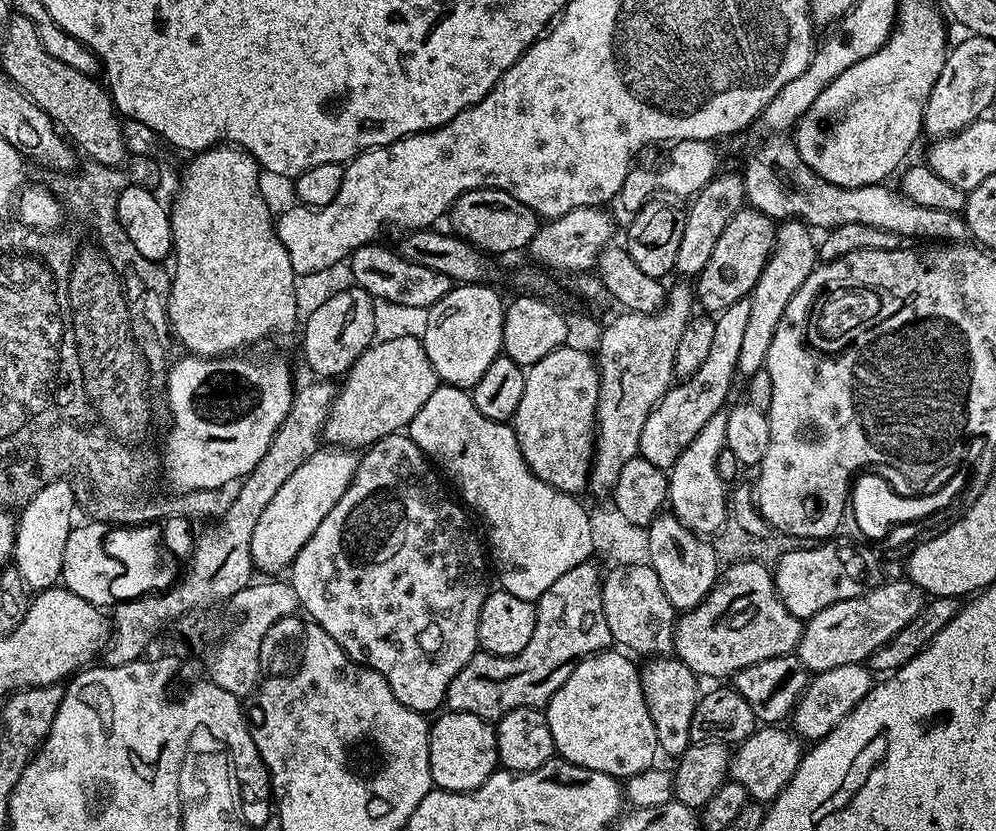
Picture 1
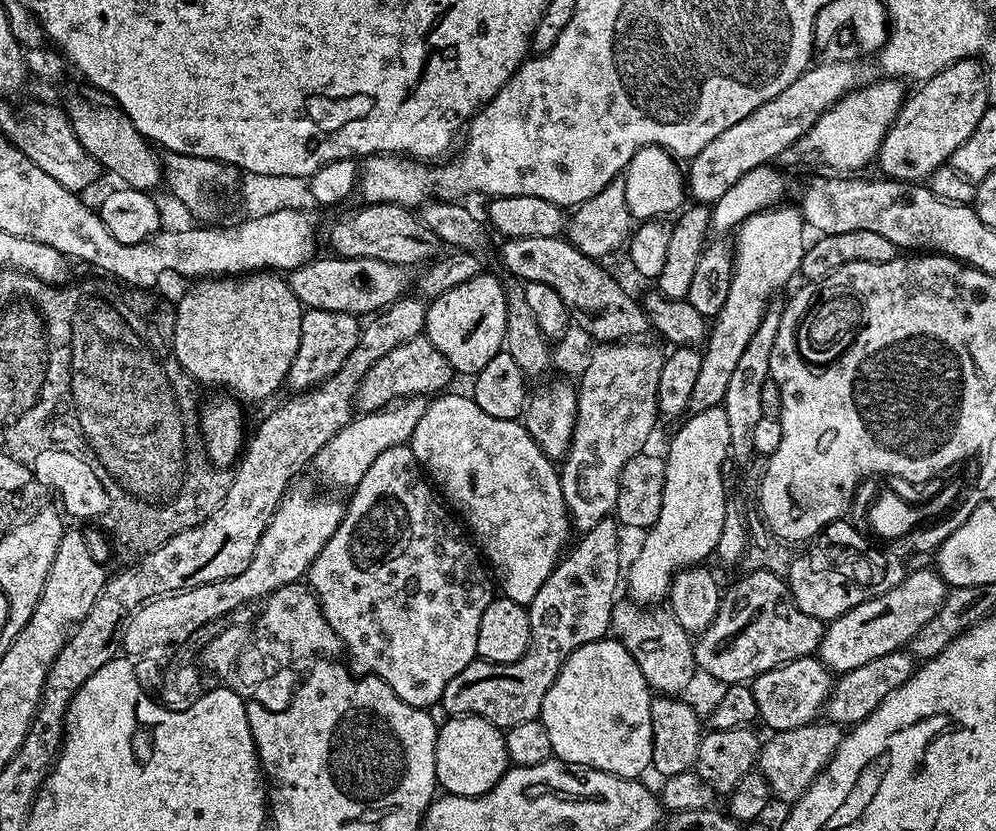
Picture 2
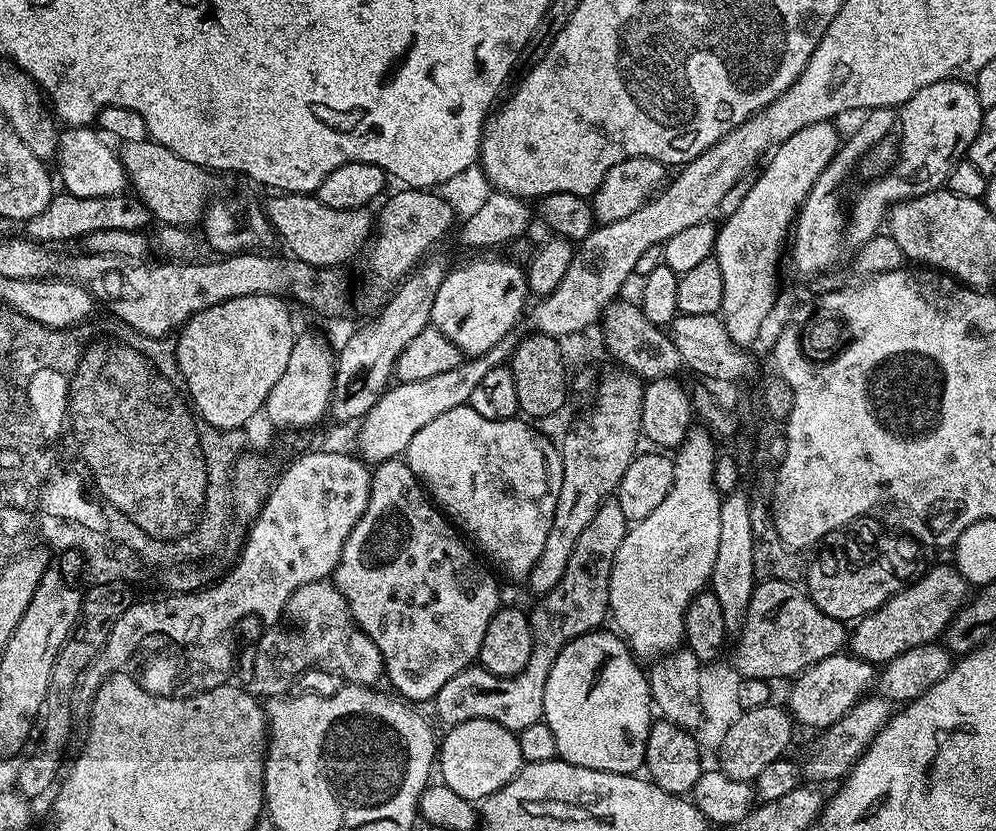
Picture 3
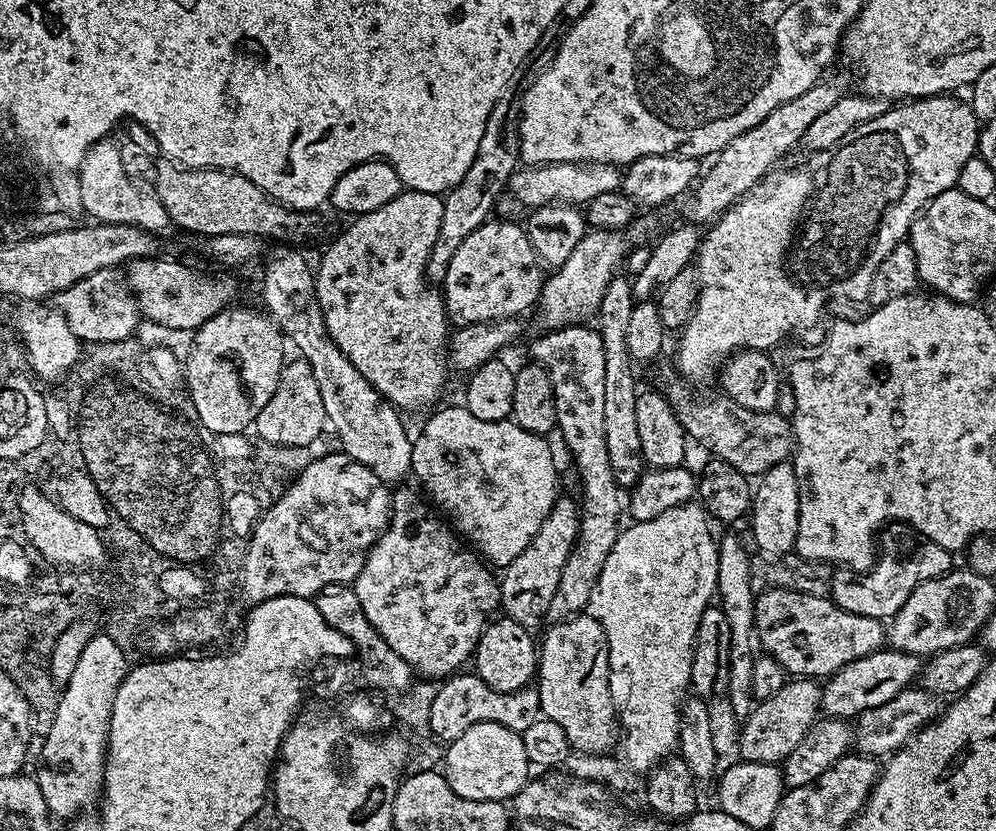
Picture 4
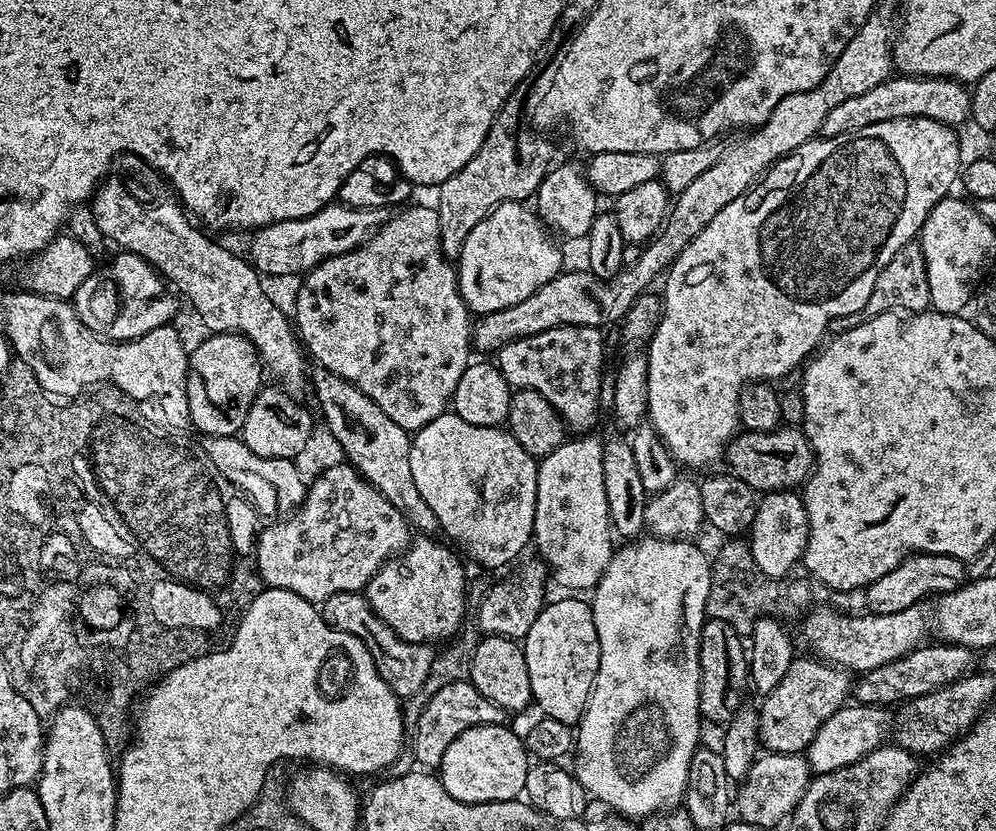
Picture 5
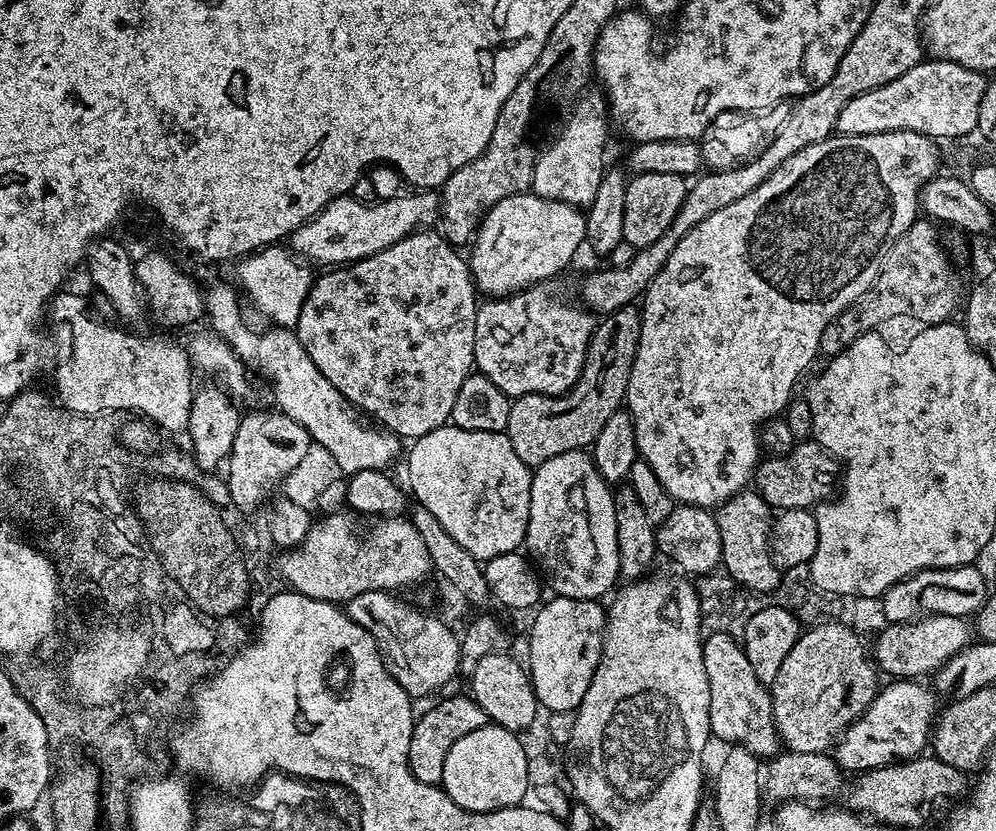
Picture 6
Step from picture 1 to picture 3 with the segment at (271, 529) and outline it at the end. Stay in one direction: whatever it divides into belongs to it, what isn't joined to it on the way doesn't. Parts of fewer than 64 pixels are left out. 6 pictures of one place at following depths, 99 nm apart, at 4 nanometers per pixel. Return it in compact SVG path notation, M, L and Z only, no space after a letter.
M509 334L502 338L490 350L486 350L480 356L461 359L454 370L445 370L442 374L434 374L430 378L421 380L405 380L396 382L389 387L378 402L359 421L356 433L355 451L359 459L369 466L383 464L385 460L394 460L403 457L410 446L410 438L422 430L434 418L446 414L458 406L468 404L471 401L474 389L482 383L482 378L490 374L490 370L505 367L511 361L518 343L517 337Z

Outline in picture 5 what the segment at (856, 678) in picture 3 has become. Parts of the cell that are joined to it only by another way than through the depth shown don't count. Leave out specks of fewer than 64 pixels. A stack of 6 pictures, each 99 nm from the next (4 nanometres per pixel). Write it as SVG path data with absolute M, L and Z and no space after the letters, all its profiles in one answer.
M935 643L915 648L910 654L894 662L886 662L874 670L863 673L857 679L860 681L857 684L855 681L854 684L855 703L892 706L897 702L913 700L922 694L930 694L942 686L953 684L956 680L963 680L973 671L978 660L977 653L973 649L961 644Z

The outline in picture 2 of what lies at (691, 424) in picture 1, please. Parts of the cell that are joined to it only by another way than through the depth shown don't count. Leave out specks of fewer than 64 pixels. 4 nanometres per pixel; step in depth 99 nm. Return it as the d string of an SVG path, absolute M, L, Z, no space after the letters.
M777 206L767 212L759 212L746 218L735 229L732 281L726 294L722 310L710 324L706 336L706 347L702 352L702 370L698 370L698 382L694 382L694 394L690 405L692 412L723 405L726 386L742 359L754 330L762 322L769 304L773 303L775 292L780 292L800 271L804 257L806 225L799 207Z

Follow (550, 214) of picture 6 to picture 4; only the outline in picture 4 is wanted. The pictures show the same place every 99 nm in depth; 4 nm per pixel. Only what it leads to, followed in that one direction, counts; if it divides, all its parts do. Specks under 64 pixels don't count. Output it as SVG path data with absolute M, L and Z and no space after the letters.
M508 218L489 219L478 226L478 230L458 246L454 258L450 258L442 285L442 303L447 319L451 323L453 320L456 328L511 320L539 301L545 282L545 277L540 276L542 265L530 246L527 231L512 222Z

